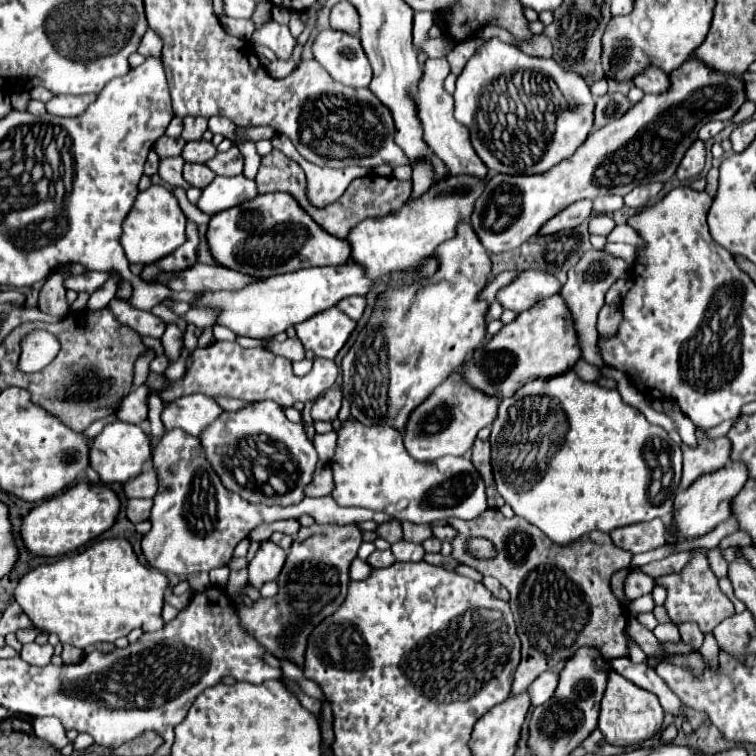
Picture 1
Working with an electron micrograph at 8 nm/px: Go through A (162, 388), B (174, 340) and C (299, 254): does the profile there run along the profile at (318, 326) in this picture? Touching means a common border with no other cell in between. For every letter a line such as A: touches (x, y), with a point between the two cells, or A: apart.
A: touches (323, 357)
B: apart
C: apart

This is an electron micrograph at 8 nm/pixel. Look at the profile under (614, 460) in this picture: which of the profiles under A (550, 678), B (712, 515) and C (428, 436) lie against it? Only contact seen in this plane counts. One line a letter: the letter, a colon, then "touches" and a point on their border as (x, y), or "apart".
A: apart
B: touches (673, 503)
C: touches (497, 413)

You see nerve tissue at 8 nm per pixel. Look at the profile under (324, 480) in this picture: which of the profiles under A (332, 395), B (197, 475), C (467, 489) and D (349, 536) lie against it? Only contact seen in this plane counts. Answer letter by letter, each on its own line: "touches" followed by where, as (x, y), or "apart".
A: apart
B: touches (317, 496)
C: touches (332, 477)
D: apart

